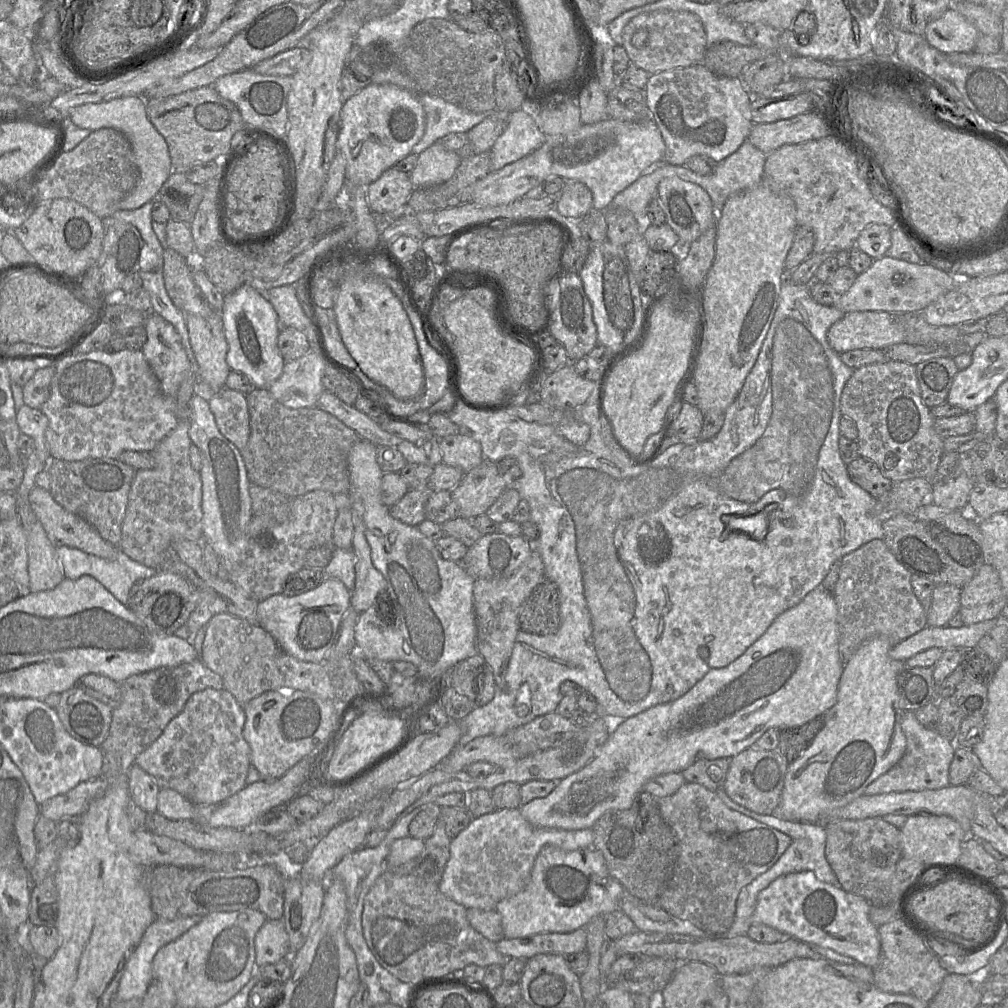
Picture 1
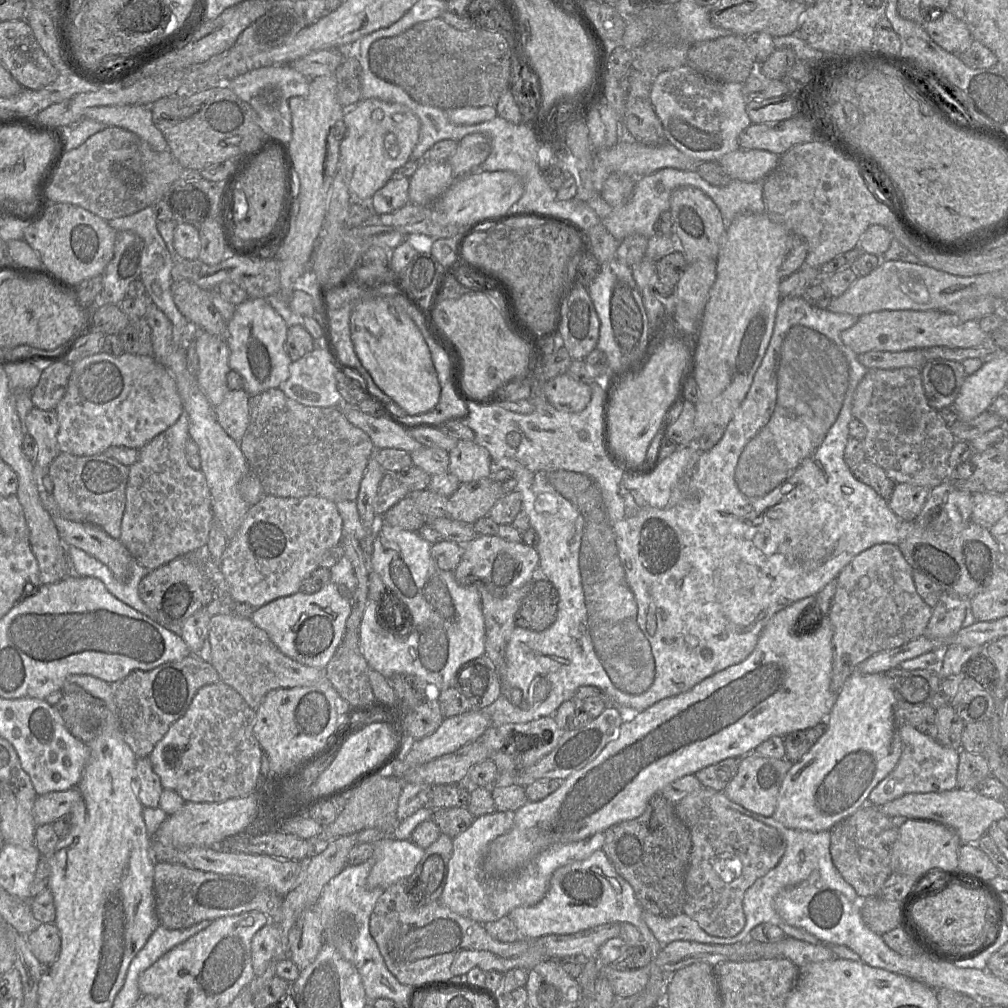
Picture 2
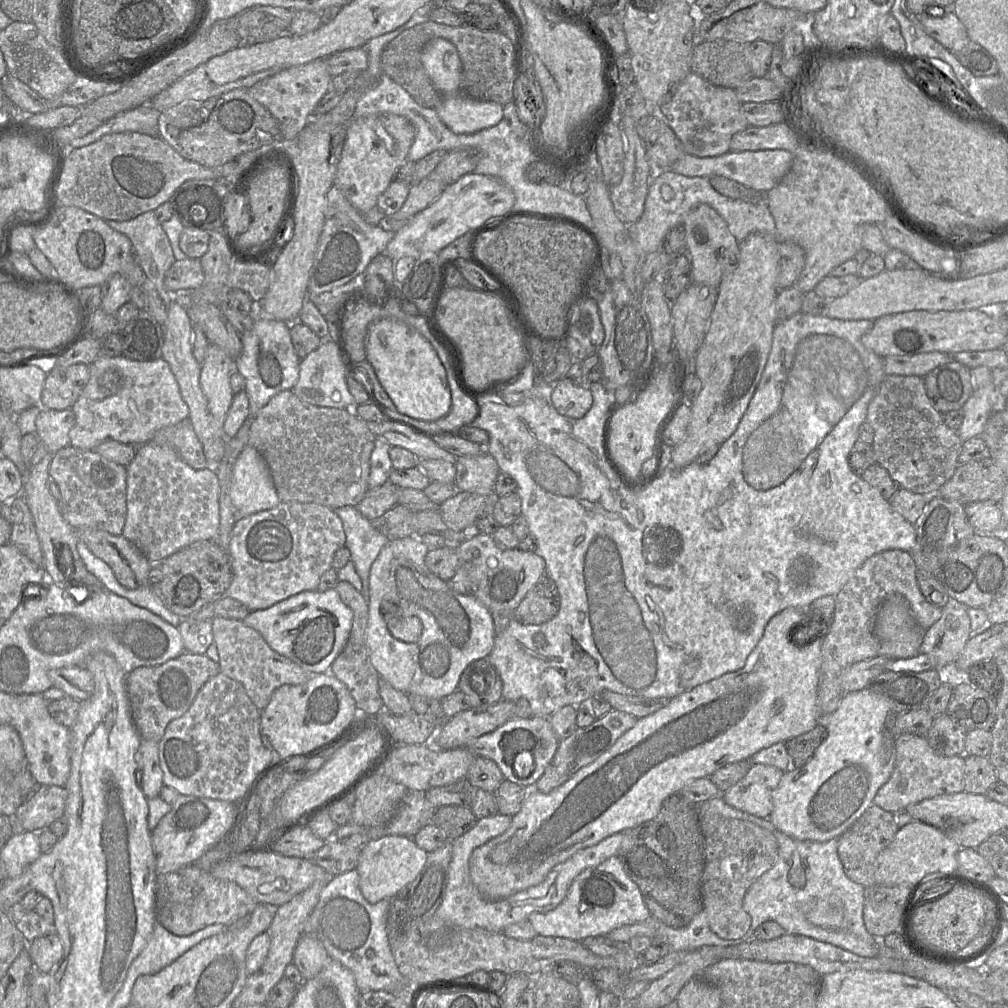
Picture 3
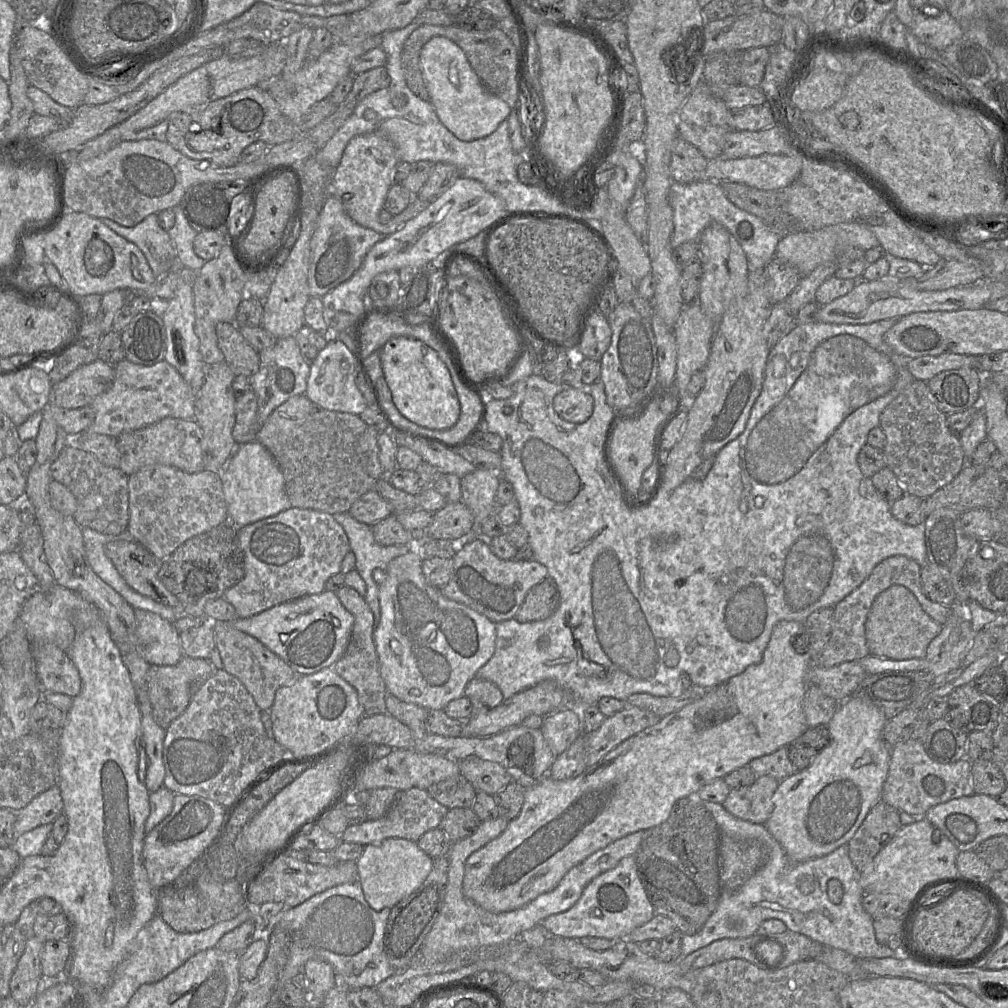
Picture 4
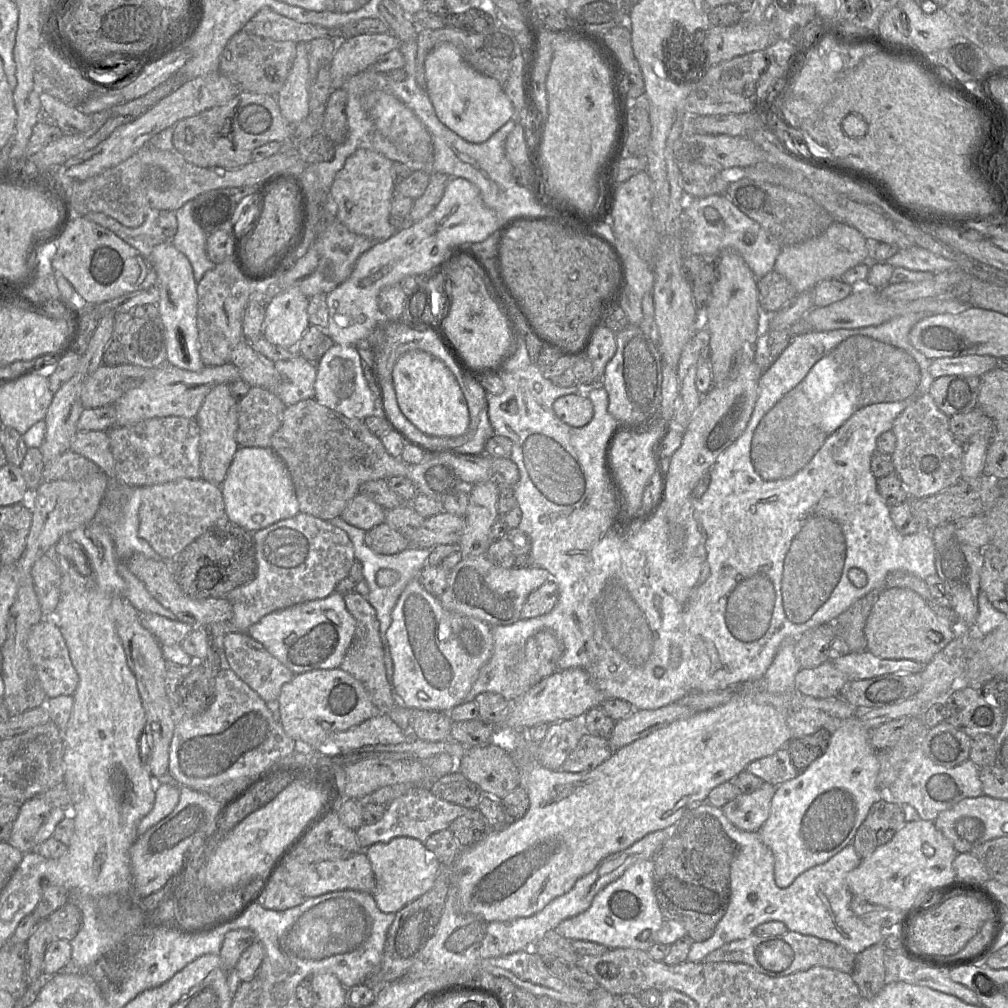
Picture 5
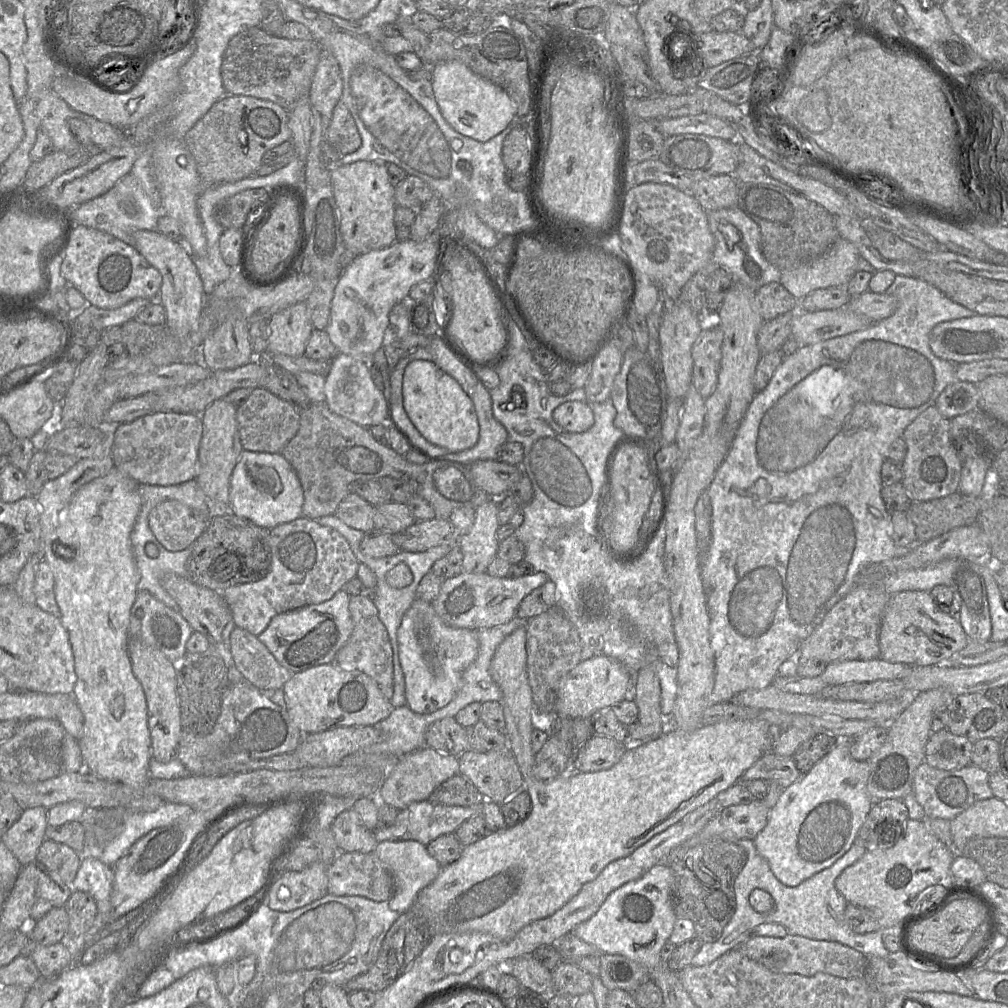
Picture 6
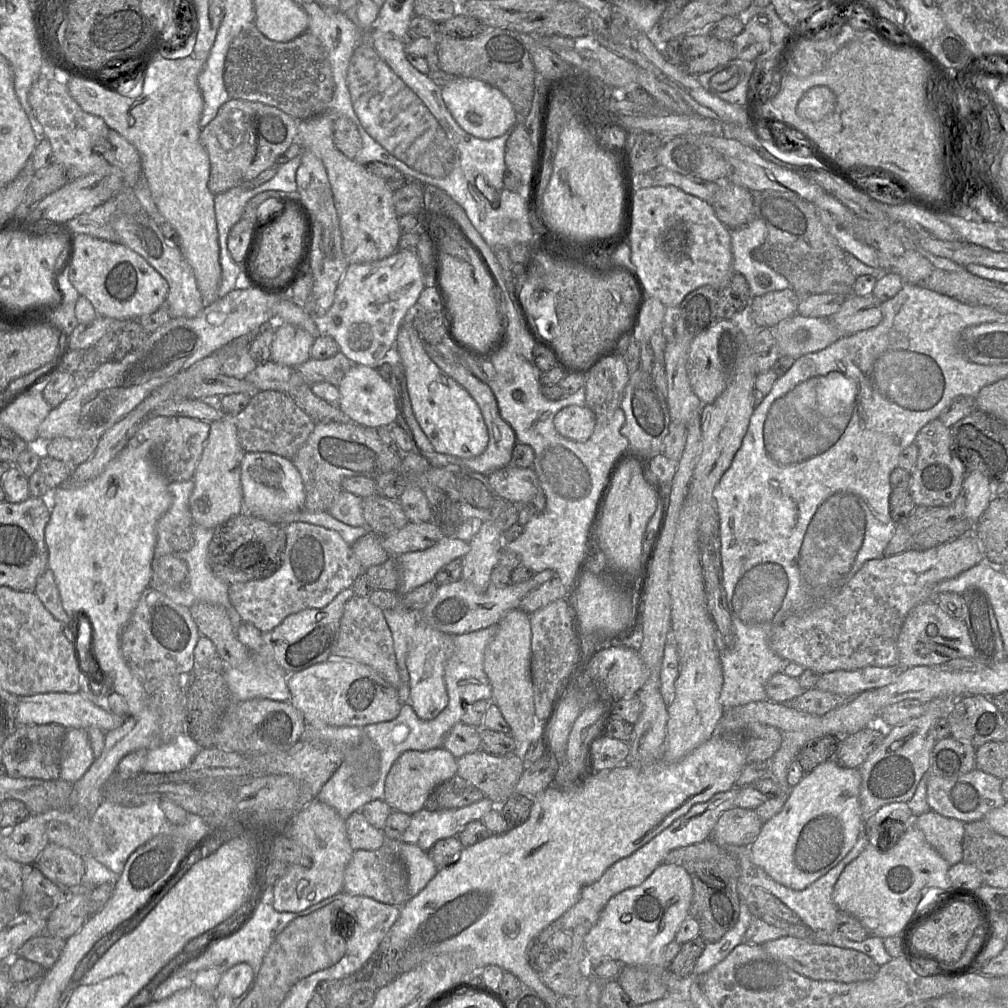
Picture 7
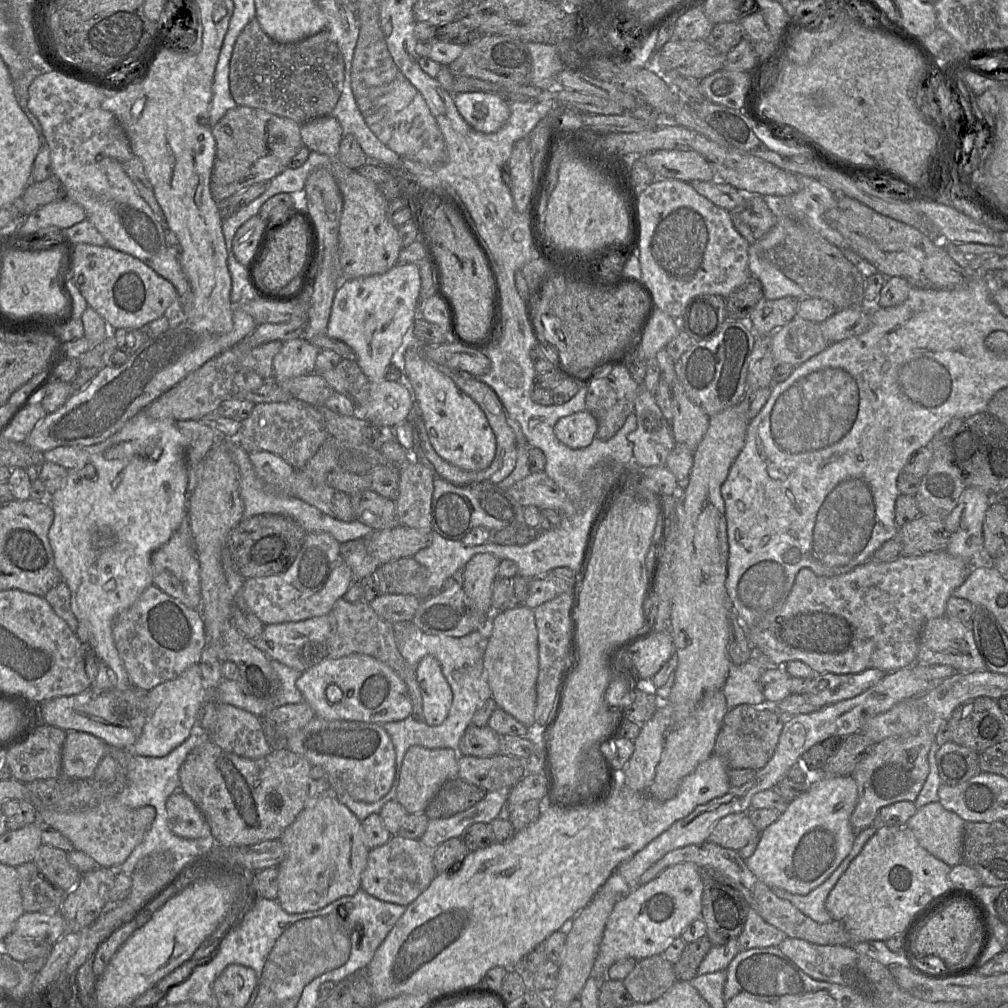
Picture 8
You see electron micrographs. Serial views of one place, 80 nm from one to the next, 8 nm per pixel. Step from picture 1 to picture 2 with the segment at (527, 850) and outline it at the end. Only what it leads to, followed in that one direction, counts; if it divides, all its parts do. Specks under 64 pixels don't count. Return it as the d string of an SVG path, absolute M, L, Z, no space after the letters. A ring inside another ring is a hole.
M495 811L474 819L464 832L452 838L452 855L448 862L447 878L439 902L451 911L481 924L499 920L515 908L533 906L545 896L552 874L558 868L585 860L595 851L602 850L604 833L599 832L584 840L554 845L532 859L516 874L494 879L487 875L483 861L489 844L508 832L514 823L513 811Z

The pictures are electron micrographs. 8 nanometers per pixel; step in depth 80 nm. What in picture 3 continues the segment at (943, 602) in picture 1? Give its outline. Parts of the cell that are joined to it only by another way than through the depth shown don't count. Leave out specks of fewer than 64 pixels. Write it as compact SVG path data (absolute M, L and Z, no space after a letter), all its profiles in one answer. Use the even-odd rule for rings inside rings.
M950 597L947 604L942 608L940 619L925 630L921 653L930 657L934 668L945 670L947 666L954 664L969 639L975 634L971 630L967 608L964 604Z

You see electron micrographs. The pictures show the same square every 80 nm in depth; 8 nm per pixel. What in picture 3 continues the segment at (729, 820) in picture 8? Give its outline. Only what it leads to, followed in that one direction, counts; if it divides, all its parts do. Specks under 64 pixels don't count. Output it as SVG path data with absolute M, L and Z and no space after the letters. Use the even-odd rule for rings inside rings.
M751 764L748 773L736 784L721 793L730 806L760 818L770 817L773 811L773 792L785 772L766 764Z

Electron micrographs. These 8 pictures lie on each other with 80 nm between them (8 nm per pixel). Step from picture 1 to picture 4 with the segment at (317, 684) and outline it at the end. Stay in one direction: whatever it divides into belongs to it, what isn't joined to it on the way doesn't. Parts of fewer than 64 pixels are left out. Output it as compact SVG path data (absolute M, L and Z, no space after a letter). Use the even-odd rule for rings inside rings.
M214 621L213 631L223 661L223 670L242 682L261 710L270 709L279 687L288 685L298 678L280 657L256 638L231 627L229 621Z

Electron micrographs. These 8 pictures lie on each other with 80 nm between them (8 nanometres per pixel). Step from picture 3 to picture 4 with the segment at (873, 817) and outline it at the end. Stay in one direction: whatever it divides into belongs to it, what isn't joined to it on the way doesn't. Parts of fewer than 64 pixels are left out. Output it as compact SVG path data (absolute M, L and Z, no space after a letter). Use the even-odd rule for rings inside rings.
M879 800L847 843L853 865L861 871L901 829L899 811Z

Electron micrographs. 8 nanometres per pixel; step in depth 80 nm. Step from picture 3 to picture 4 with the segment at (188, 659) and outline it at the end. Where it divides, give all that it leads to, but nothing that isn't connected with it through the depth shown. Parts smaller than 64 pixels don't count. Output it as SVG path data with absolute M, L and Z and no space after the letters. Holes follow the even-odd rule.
M183 656L174 665L151 665L147 673L149 699L155 722L167 729L173 720L179 717L191 702L194 694L215 673L216 669L209 659Z

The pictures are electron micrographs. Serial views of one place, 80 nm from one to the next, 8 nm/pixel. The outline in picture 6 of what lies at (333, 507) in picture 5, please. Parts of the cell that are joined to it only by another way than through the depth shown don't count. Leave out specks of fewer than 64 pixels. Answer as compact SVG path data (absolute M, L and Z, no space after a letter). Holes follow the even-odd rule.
M311 403L299 408L300 427L281 454L294 468L304 495L302 515L311 520L333 515L342 500L351 492L350 486L357 480L379 480L393 477L407 482L415 494L425 499L433 508L435 519L449 520L453 510L470 505L475 509L491 499L473 480L469 465L448 460L429 460L424 464L414 464L388 445L379 443L369 428L331 411L325 403Z

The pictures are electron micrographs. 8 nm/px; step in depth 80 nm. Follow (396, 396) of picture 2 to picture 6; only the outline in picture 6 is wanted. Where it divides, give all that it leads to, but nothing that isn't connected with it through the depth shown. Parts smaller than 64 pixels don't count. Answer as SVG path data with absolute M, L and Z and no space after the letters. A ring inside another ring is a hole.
M423 359L409 362L403 374L402 392L408 417L429 442L451 453L475 446L479 424L473 402L460 384L434 362Z

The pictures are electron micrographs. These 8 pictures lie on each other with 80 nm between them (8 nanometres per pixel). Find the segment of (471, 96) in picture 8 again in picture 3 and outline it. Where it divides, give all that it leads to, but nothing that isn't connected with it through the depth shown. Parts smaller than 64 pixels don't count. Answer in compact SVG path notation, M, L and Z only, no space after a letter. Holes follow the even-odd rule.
M444 38L428 41L421 51L421 62L441 95L441 104L436 109L441 121L456 134L472 134L497 125L503 119L503 105L492 101L480 101L461 91L462 63L456 47Z

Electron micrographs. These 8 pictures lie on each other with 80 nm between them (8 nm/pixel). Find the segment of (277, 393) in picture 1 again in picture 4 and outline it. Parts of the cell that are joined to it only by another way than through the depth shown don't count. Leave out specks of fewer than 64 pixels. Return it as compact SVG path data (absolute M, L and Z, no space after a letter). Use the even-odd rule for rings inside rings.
M331 340L310 364L307 389L304 394L321 407L338 412L360 415L367 402L356 384L356 356L340 340Z

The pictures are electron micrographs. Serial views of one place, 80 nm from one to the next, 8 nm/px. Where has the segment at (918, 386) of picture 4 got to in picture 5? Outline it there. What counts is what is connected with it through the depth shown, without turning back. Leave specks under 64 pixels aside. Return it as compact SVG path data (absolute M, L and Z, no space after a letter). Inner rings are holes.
M928 393L919 397L896 417L891 431L896 437L896 447L891 455L895 473L911 499L921 499L937 494L955 484L962 477L962 447L953 438L949 428L949 417L938 409Z

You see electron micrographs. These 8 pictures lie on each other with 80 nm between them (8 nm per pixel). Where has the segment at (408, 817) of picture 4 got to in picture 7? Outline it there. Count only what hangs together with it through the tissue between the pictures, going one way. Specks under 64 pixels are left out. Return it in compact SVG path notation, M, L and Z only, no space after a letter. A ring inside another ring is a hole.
M485 797L479 802L458 809L429 811L422 808L411 815L409 827L397 840L429 851L438 840L457 836L469 822L483 819L496 806Z

